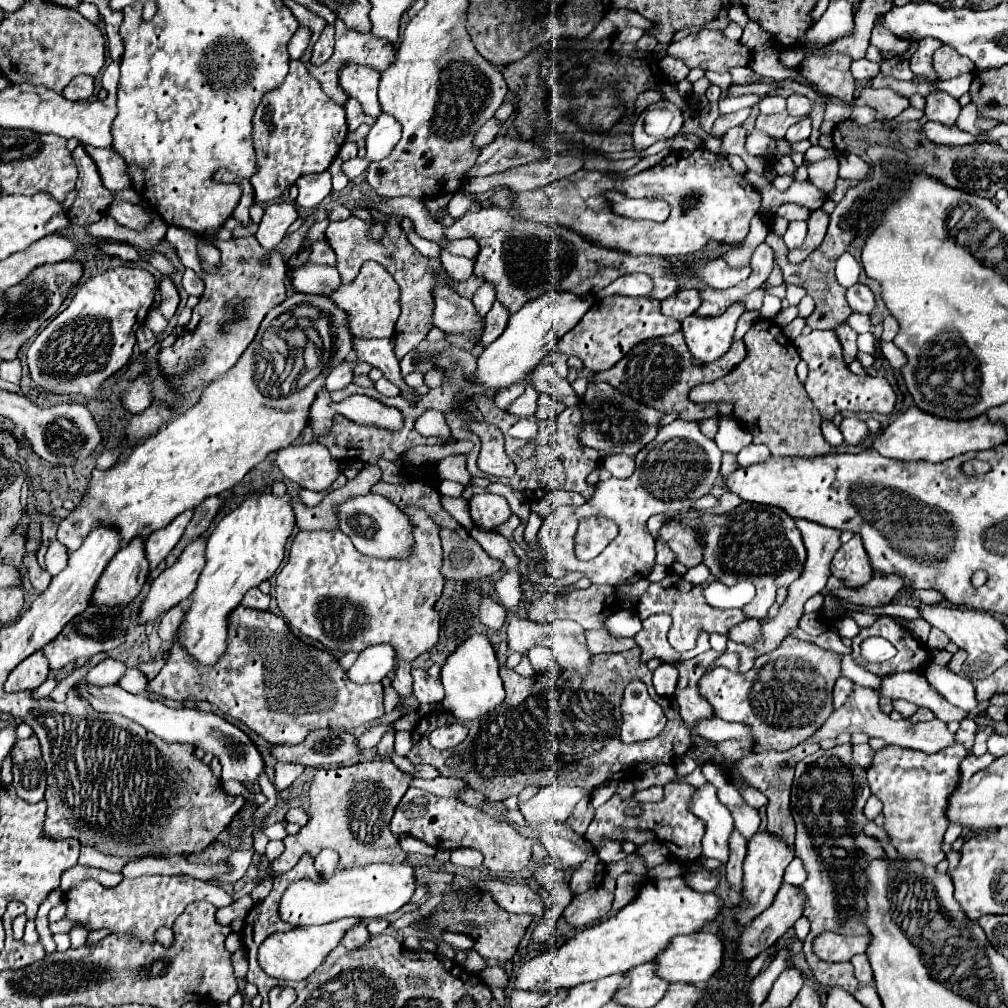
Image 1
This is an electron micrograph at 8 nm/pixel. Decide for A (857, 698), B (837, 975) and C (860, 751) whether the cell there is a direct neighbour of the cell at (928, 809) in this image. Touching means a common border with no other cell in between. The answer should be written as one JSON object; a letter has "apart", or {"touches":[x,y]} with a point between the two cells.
{"A":{"touches":[921,750]},"B":{"touches":[868,782]},"C":{"touches":[872,760]}}

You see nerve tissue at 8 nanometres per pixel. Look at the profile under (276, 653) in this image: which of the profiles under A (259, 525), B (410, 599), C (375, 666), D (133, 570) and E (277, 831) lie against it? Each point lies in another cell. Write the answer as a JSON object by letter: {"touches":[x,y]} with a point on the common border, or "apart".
{"A":{"touches":[223,651]},"B":{"touches":[286,622]},"C":{"touches":[358,682]},"D":"apart","E":"apart"}

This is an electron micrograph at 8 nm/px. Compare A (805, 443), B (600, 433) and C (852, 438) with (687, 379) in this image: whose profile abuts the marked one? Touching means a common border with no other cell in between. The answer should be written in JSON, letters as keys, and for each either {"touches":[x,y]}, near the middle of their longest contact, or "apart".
{"A":{"touches":[716,379]},"B":{"touches":[626,395]},"C":"apart"}

